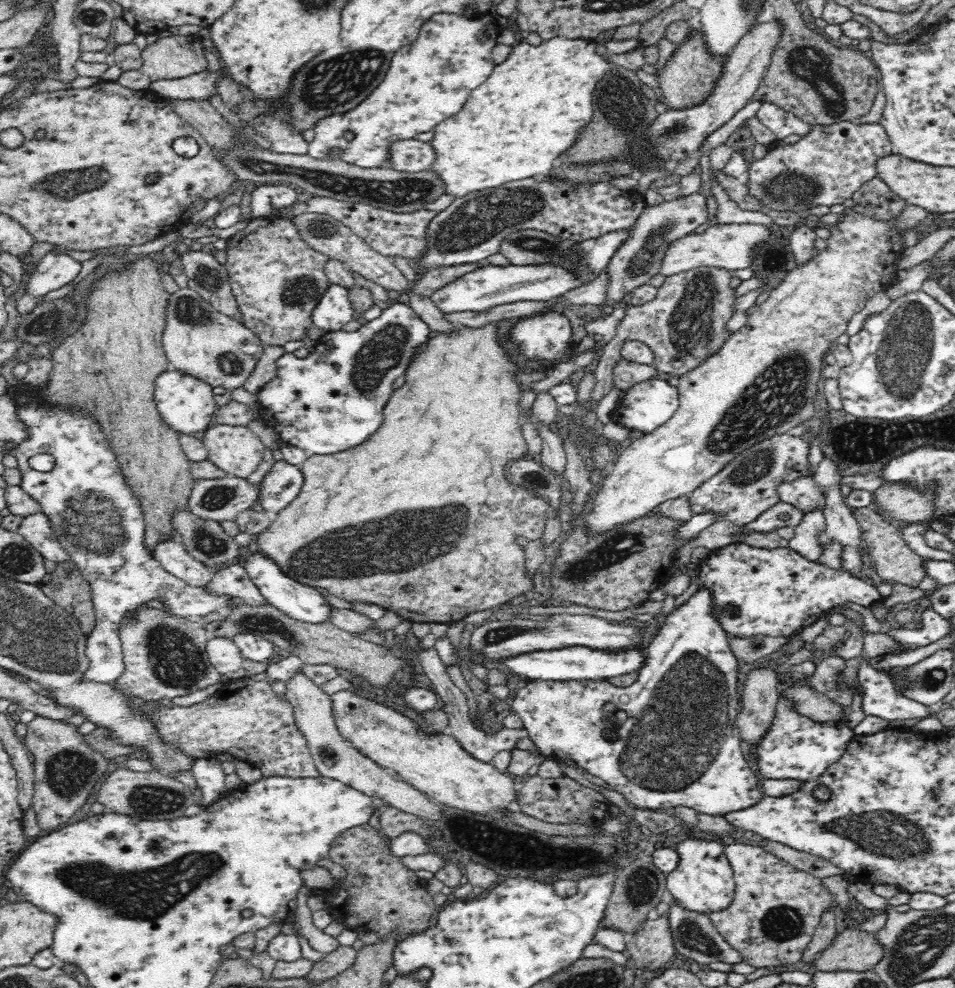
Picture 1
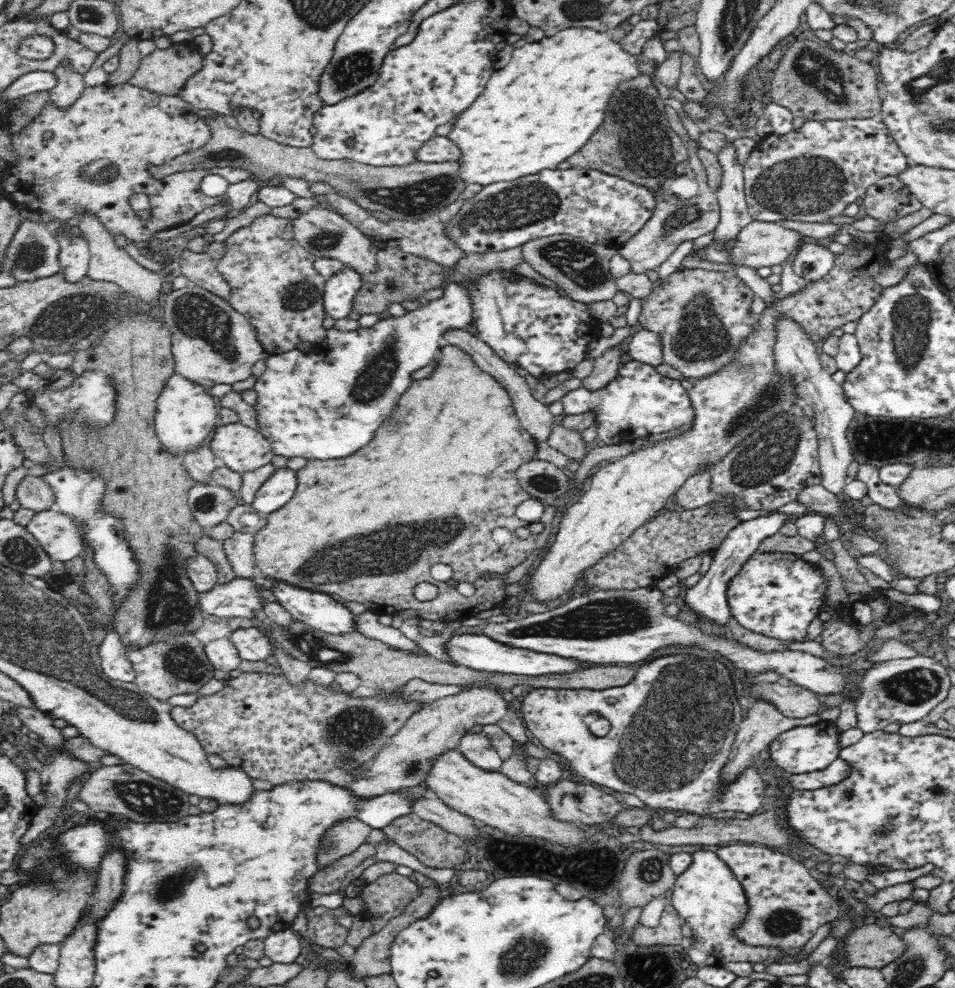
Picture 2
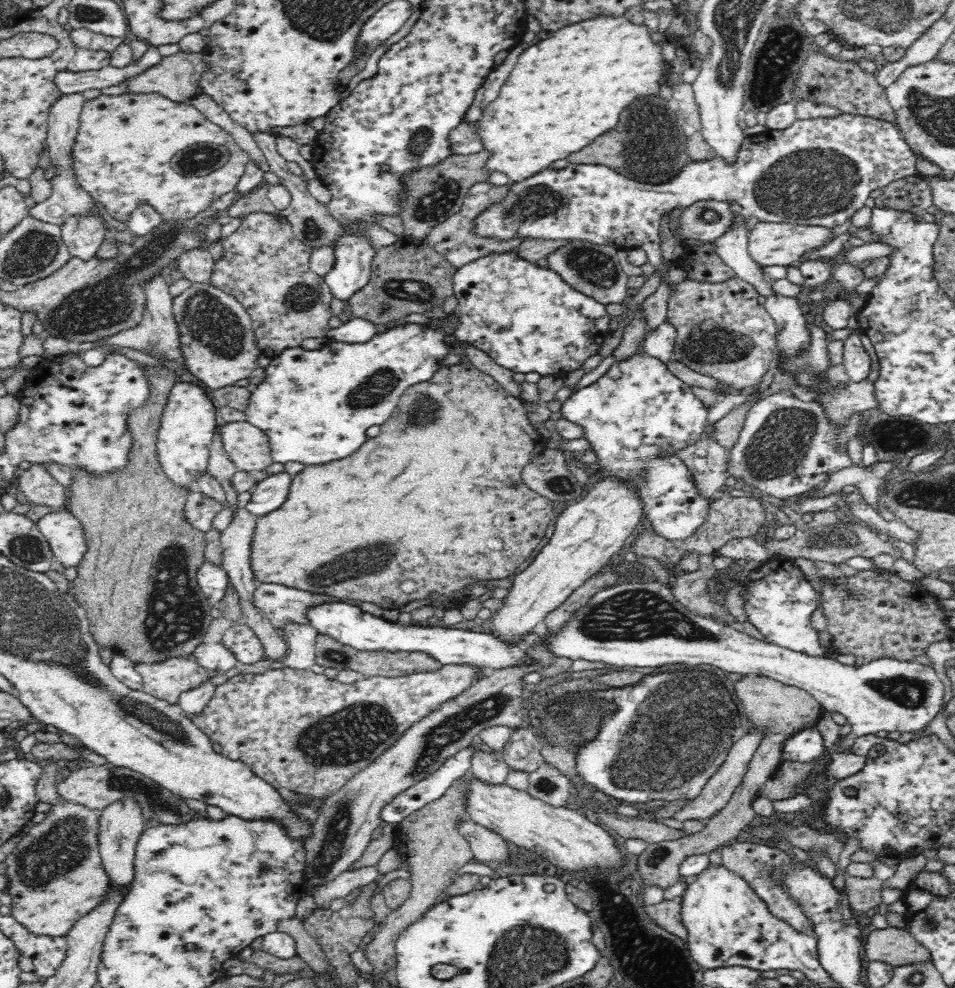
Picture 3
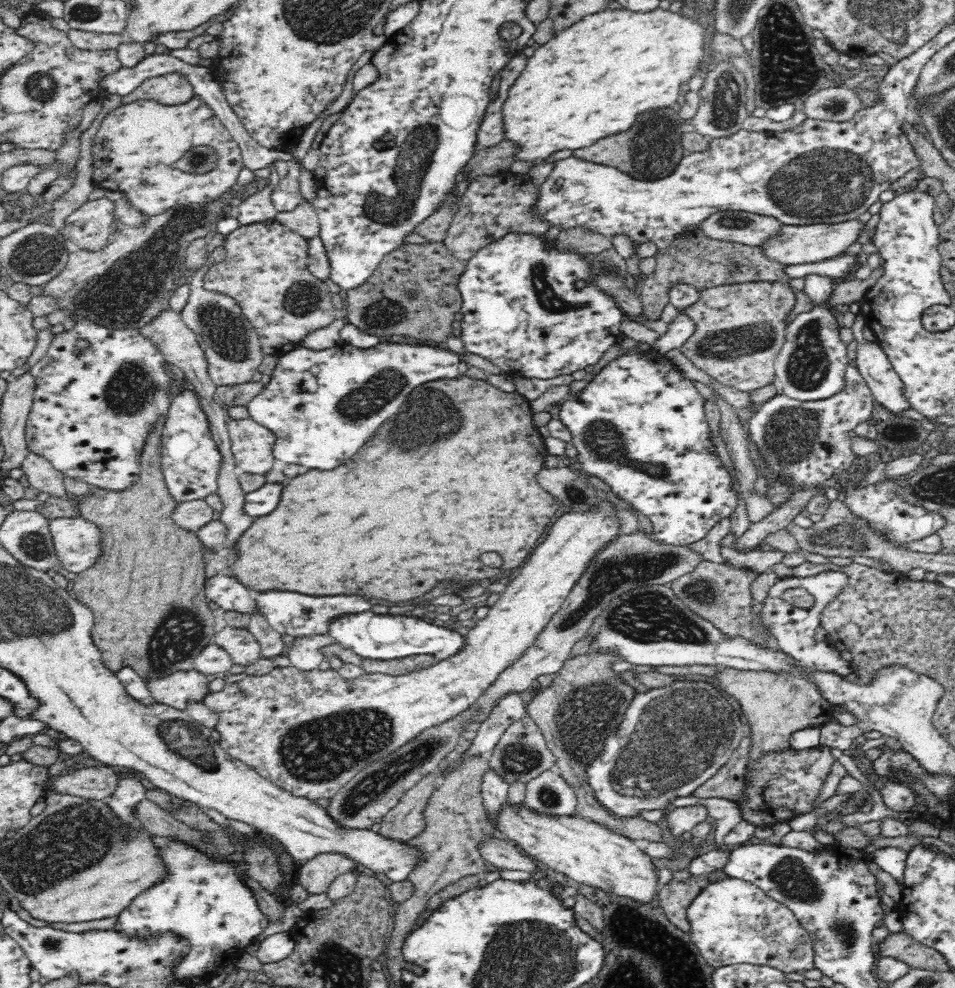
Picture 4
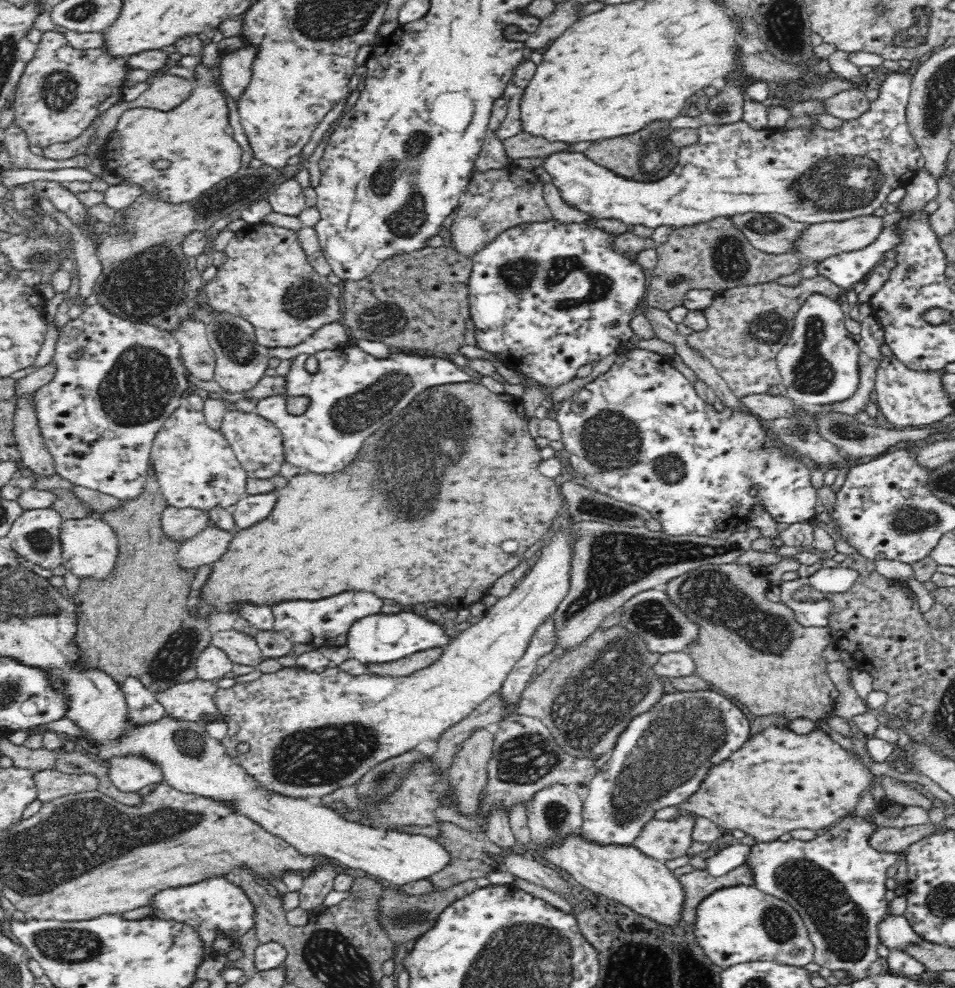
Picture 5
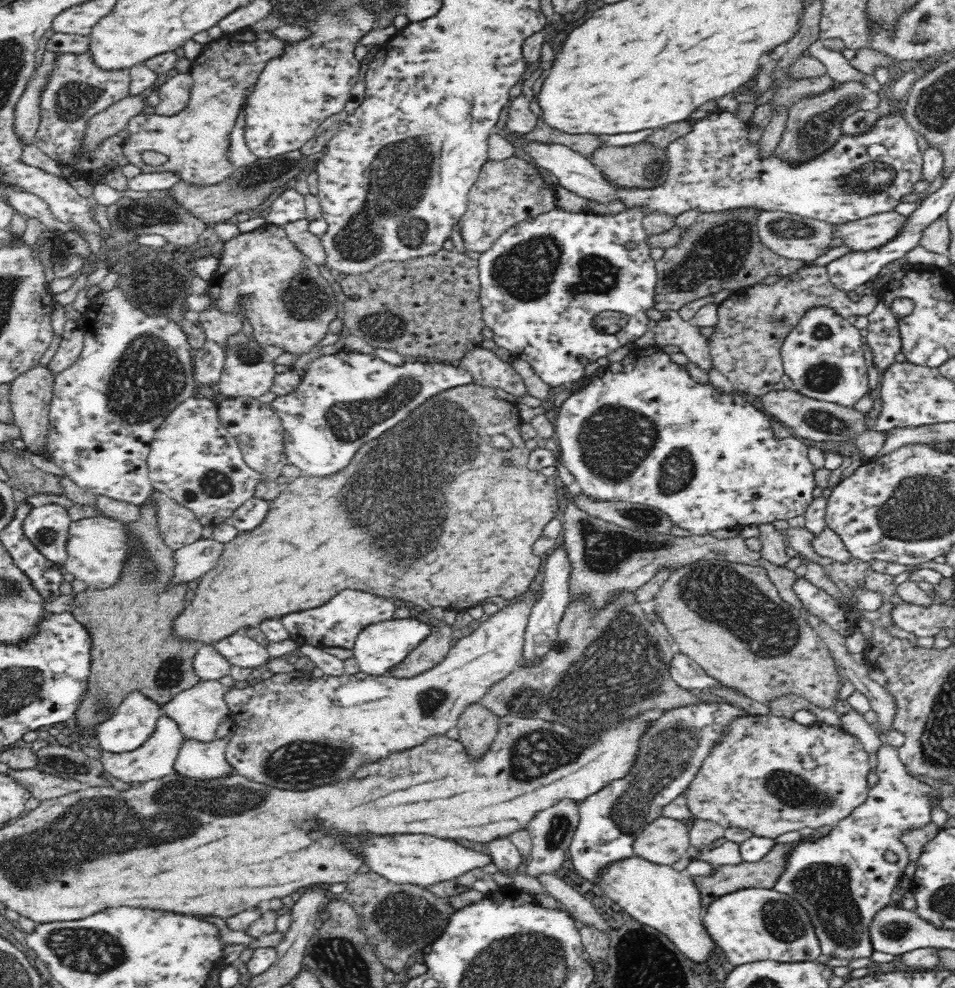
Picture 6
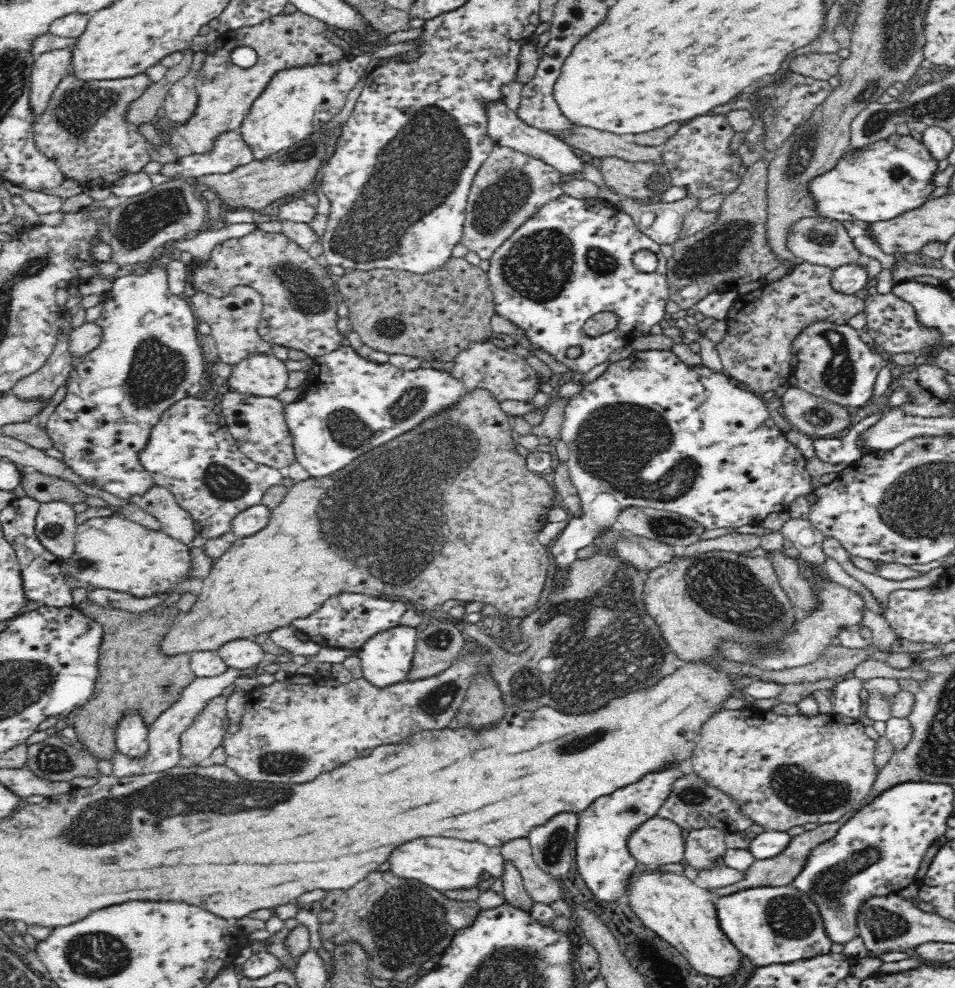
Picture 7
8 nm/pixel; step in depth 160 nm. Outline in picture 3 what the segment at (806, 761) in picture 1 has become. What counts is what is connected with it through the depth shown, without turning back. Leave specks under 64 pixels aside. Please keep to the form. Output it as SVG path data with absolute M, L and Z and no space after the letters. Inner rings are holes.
M813 726L792 733L784 744L783 760L804 762L818 759L825 767L829 761L825 757L826 751L820 731Z

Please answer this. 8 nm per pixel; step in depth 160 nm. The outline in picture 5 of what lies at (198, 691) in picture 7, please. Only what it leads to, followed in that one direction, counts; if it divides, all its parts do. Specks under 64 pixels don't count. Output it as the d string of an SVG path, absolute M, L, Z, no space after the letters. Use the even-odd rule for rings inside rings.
M140 753L111 756L103 763L108 767L110 780L124 792L138 792L148 784L164 781L162 767Z

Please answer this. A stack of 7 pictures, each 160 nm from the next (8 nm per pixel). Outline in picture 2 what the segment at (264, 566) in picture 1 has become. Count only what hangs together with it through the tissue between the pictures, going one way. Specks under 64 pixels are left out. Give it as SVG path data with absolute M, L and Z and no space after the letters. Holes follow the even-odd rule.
M279 581L268 585L276 593L278 602L296 621L328 634L358 631L359 616L328 594L310 592Z

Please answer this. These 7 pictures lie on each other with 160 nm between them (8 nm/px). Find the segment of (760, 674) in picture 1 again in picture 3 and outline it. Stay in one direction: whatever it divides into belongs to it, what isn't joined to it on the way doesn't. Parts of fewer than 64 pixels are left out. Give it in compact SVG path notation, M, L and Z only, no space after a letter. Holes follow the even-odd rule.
M752 729L747 734L744 734L738 742L735 742L732 746L732 750L728 752L728 760L720 766L716 774L713 774L707 780L707 784L703 786L701 793L692 800L688 800L686 806L675 812L673 818L682 823L687 821L705 822L712 818L712 816L714 816L723 806L726 806L734 789L740 784L740 781L746 772L747 764L751 761L751 756L754 754L760 739L760 732Z

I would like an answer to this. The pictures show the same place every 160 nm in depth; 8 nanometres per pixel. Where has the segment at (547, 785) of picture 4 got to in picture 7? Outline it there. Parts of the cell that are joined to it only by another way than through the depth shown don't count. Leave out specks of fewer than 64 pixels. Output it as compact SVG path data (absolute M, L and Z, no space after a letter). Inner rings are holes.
M562 814L544 828L532 830L528 841L537 866L553 877L566 874L574 862L578 828L578 818L574 814Z

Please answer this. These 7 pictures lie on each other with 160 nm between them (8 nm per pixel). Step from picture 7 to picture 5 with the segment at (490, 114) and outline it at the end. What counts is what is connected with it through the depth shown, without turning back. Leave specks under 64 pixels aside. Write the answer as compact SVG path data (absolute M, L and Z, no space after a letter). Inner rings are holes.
M903 71L901 73L893 72L892 74L889 74L882 82L878 98L870 102L868 112L864 112L860 118L846 121L846 124L844 124L842 128L836 128L836 130L826 130L823 127L818 128L818 130L801 130L801 128L784 131L770 130L769 128L754 130L742 119L731 123L712 123L699 126L697 128L697 142L679 148L676 166L666 178L662 178L662 180L659 180L658 182L636 182L635 180L618 176L611 170L592 162L592 159L589 159L584 152L553 152L543 158L544 162L542 162L542 167L544 167L544 170L547 170L548 174L553 178L552 182L558 188L566 204L585 212L591 216L591 220L594 218L616 218L630 227L635 224L644 224L652 228L658 228L662 225L676 225L676 228L678 228L697 222L709 221L716 217L732 217L748 212L784 214L792 220L806 222L809 225L821 222L842 222L850 220L851 218L856 218L857 216L872 215L874 210L878 210L878 208L888 200L888 196L890 196L896 188L905 187L908 182L912 180L913 176L916 174L916 168L918 168L916 164L918 164L918 158L921 157L921 150L912 137L906 118L912 72L913 71Z

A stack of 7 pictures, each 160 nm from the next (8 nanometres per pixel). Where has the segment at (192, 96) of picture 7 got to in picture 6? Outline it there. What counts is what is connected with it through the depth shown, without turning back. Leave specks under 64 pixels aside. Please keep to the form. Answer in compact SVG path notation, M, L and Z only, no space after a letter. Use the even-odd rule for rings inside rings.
M190 73L164 77L157 86L159 103L154 106L154 114L168 117L182 112L190 102L192 83Z

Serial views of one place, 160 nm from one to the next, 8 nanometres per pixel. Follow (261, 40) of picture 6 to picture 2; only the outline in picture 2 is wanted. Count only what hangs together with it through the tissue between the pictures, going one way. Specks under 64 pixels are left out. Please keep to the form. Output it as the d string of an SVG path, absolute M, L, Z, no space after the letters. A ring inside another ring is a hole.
M130 83L85 87L72 108L61 110L48 101L38 116L22 128L22 132L12 134L11 146L16 152L17 164L9 164L6 168L1 183L2 194L16 203L22 203L30 210L50 213L57 226L75 222L86 209L90 209L102 219L114 236L122 234L126 236L128 242L140 245L148 241L158 229L181 225L194 218L207 206L226 200L224 195L208 196L202 192L200 184L205 176L220 175L230 184L251 176L248 169L239 166L212 168L209 172L173 173L164 178L154 178L154 174L150 172L150 166L162 166L179 154L196 151L212 138L211 126L198 116L196 107L182 97L166 96L132 86ZM47 130L54 133L52 138L44 138L44 132ZM134 193L148 195L154 213L152 220L148 222L138 220L129 203L129 197Z

